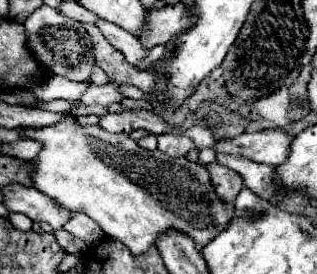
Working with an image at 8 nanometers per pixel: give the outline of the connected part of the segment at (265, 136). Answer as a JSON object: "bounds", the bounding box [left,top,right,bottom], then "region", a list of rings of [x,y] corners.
{"bounds":[217,129,293,167],"region":[[[267,129],[257,133],[241,133],[233,139],[223,139],[217,143],[217,151],[227,155],[241,155],[255,163],[277,167],[285,163],[291,141],[293,137],[283,133],[281,129]]]}

